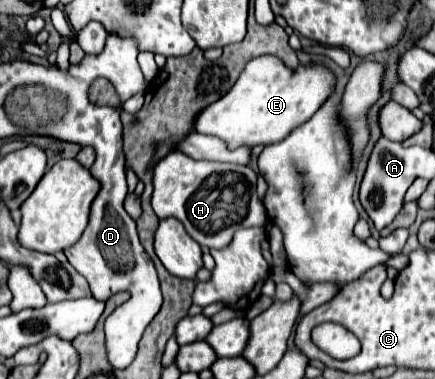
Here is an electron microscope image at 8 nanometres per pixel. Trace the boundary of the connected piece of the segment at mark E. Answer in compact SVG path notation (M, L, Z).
M261 55L247 63L229 93L197 115L195 129L197 133L225 139L231 149L239 145L279 143L285 135L289 135L289 131L293 131L293 127L305 123L305 119L311 119L321 103L333 95L335 83L335 73L323 63L289 69L279 57Z

